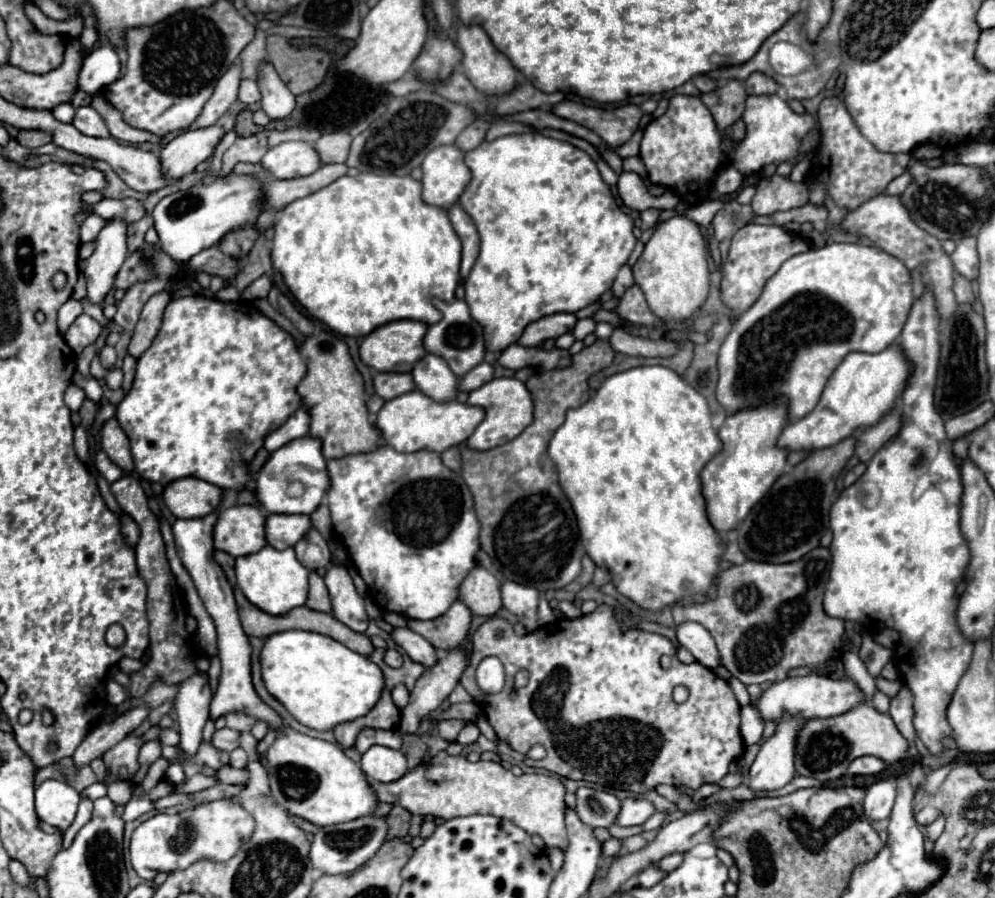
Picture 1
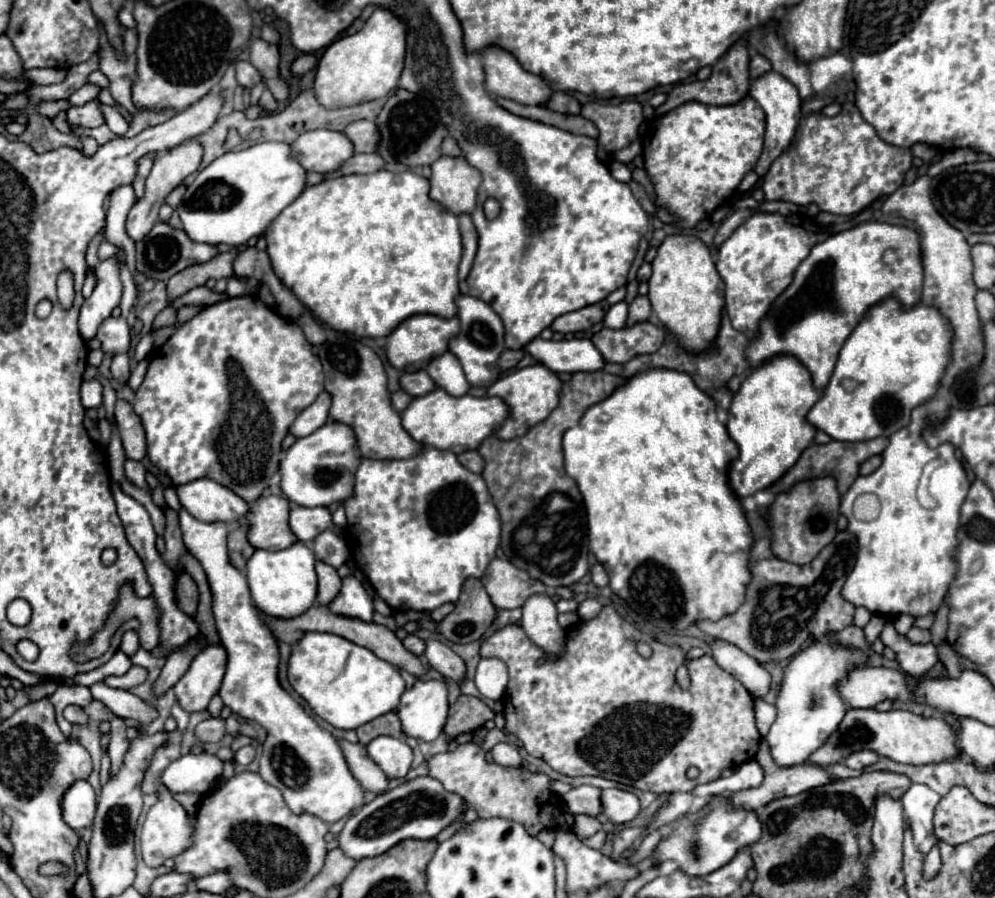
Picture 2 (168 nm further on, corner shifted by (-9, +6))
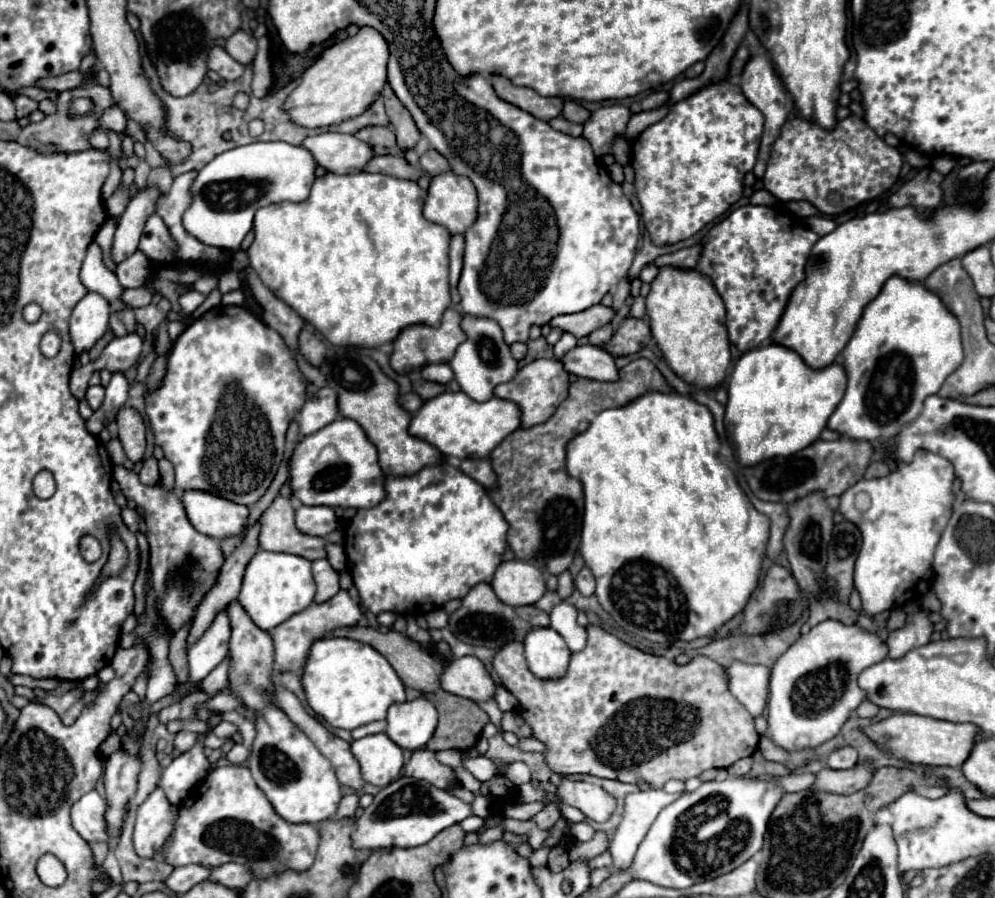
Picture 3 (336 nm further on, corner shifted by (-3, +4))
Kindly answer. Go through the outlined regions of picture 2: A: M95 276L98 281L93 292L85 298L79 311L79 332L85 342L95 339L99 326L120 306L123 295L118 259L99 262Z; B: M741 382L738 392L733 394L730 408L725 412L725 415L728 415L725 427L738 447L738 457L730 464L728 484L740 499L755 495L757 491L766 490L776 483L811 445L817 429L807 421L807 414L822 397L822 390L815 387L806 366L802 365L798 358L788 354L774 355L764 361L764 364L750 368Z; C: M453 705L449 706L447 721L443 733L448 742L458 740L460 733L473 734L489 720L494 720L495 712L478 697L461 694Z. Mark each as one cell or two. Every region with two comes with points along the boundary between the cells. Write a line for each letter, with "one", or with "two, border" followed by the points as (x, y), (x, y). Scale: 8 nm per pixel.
A: one
B: one
C: one

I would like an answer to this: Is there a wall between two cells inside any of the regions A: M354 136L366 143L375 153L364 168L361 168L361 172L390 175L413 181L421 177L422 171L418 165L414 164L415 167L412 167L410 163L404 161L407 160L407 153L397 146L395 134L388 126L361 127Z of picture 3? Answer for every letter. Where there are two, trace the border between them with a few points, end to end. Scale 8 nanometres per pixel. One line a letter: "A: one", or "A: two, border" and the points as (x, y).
A: two, border (375, 156), (384, 154), (405, 156)

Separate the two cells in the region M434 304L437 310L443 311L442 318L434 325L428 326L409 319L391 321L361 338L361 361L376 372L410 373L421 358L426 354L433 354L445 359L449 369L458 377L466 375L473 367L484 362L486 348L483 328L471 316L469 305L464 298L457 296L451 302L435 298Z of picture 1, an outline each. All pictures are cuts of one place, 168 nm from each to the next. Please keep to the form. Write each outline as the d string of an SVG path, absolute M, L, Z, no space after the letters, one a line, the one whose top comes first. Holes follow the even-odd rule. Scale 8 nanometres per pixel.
M457 296L451 302L435 298L434 304L437 310L443 311L443 314L438 323L428 326L425 336L423 336L425 354L433 354L445 359L453 374L462 377L462 375L466 375L468 371L471 371L473 367L484 362L486 348L483 328L471 316L469 305L462 296Z
M409 319L391 321L391 323L381 325L369 335L361 338L359 357L366 366L376 372L410 373L413 366L426 355L423 348L423 336L427 329L428 325L425 323Z

